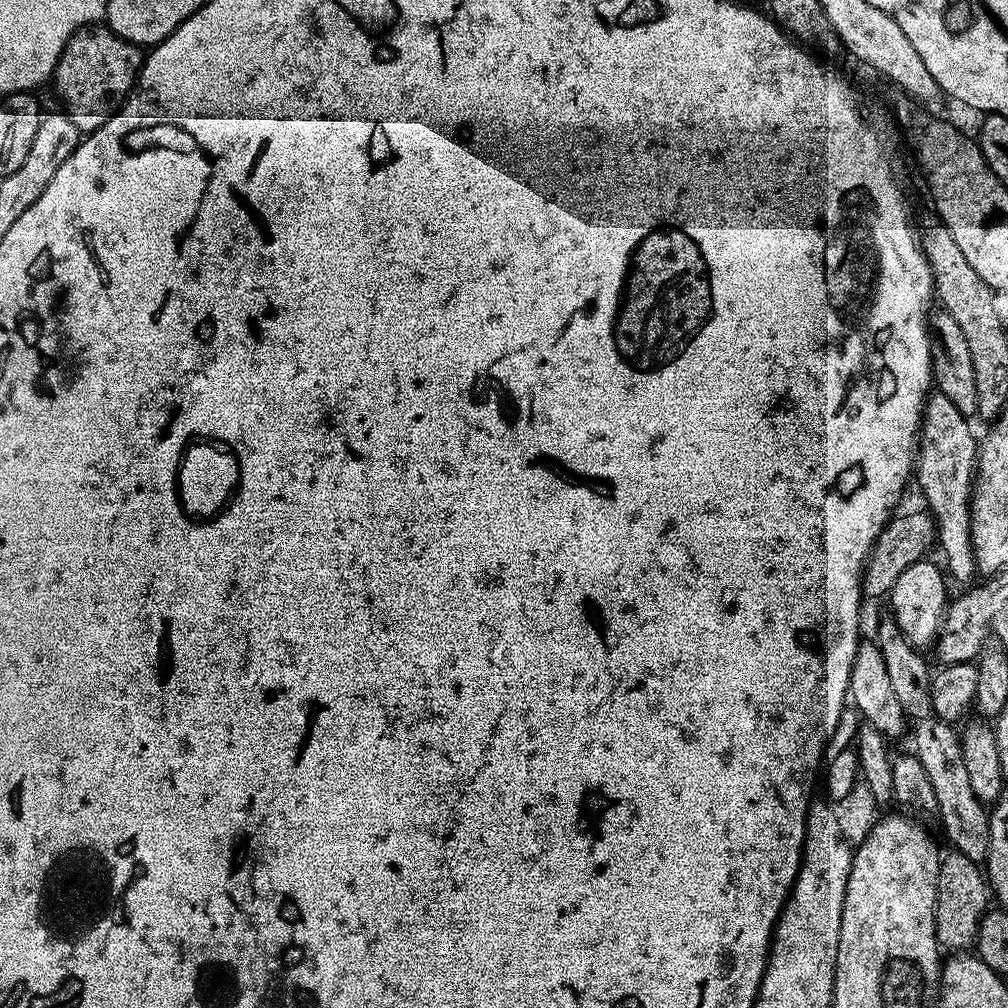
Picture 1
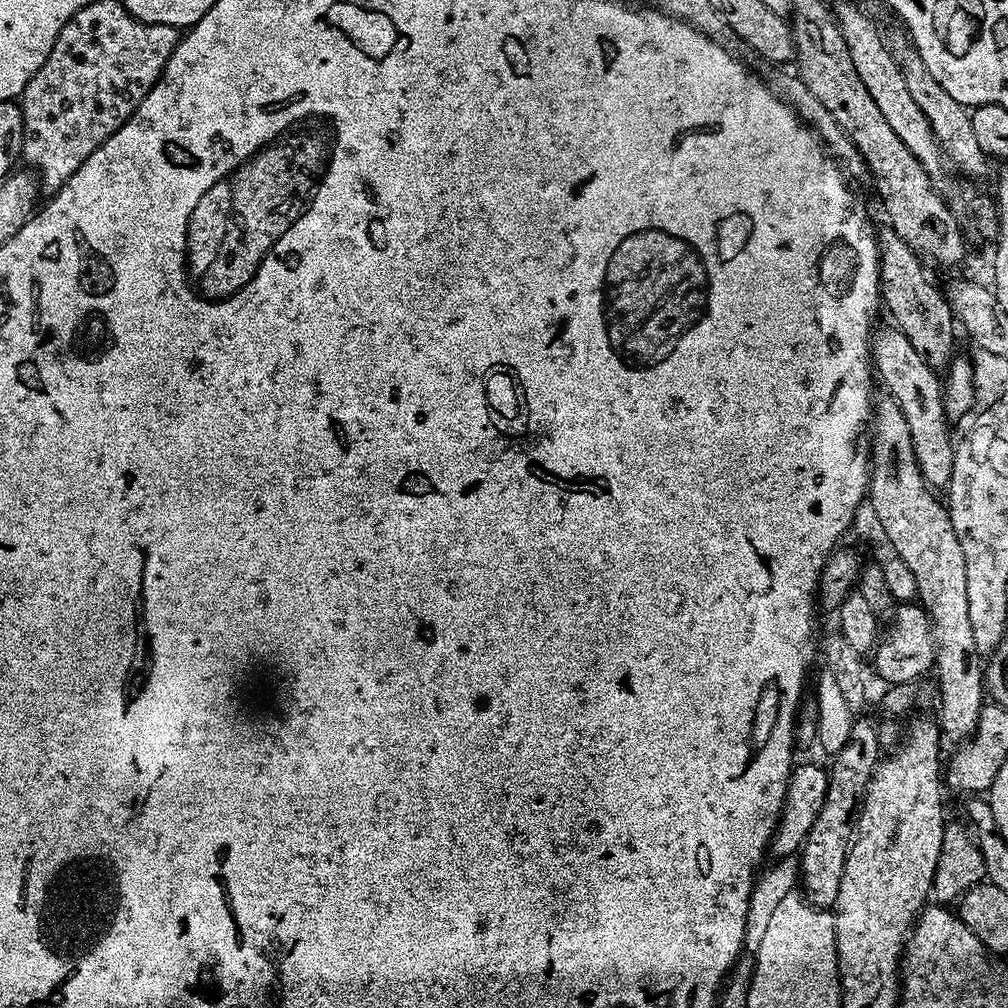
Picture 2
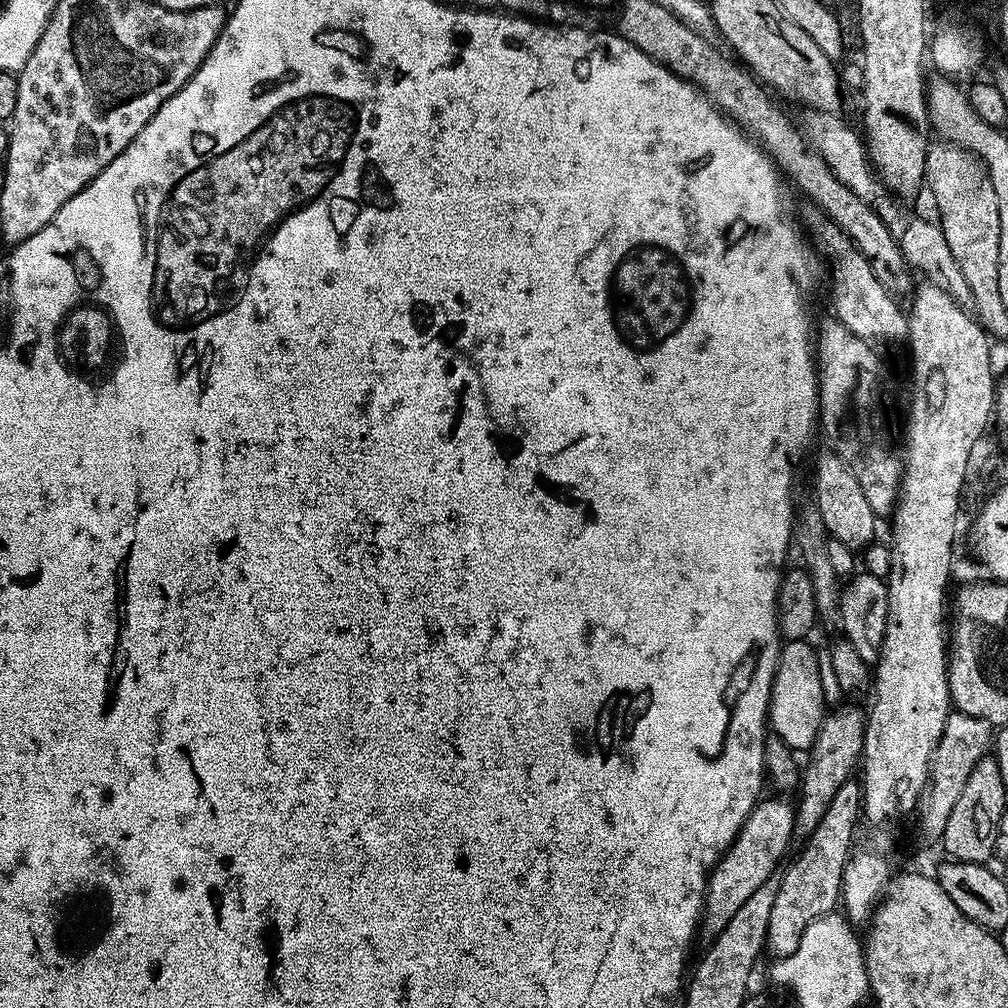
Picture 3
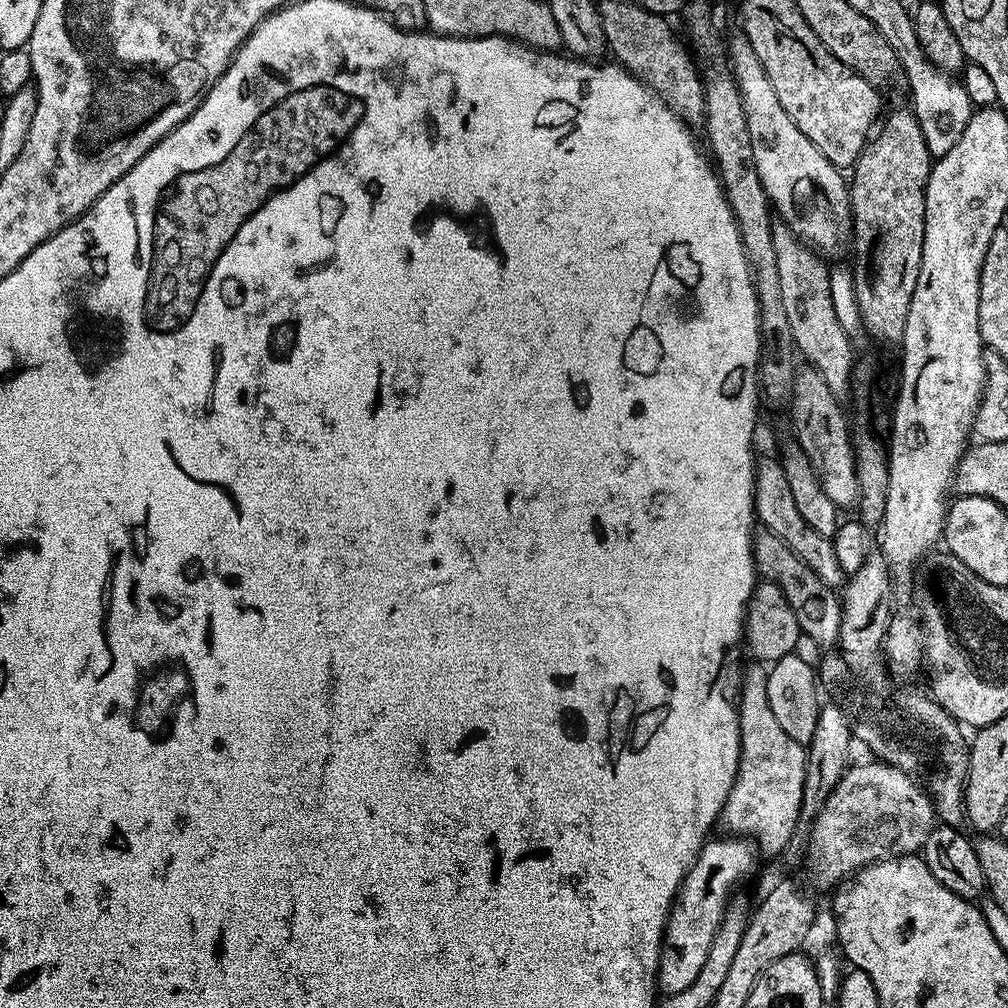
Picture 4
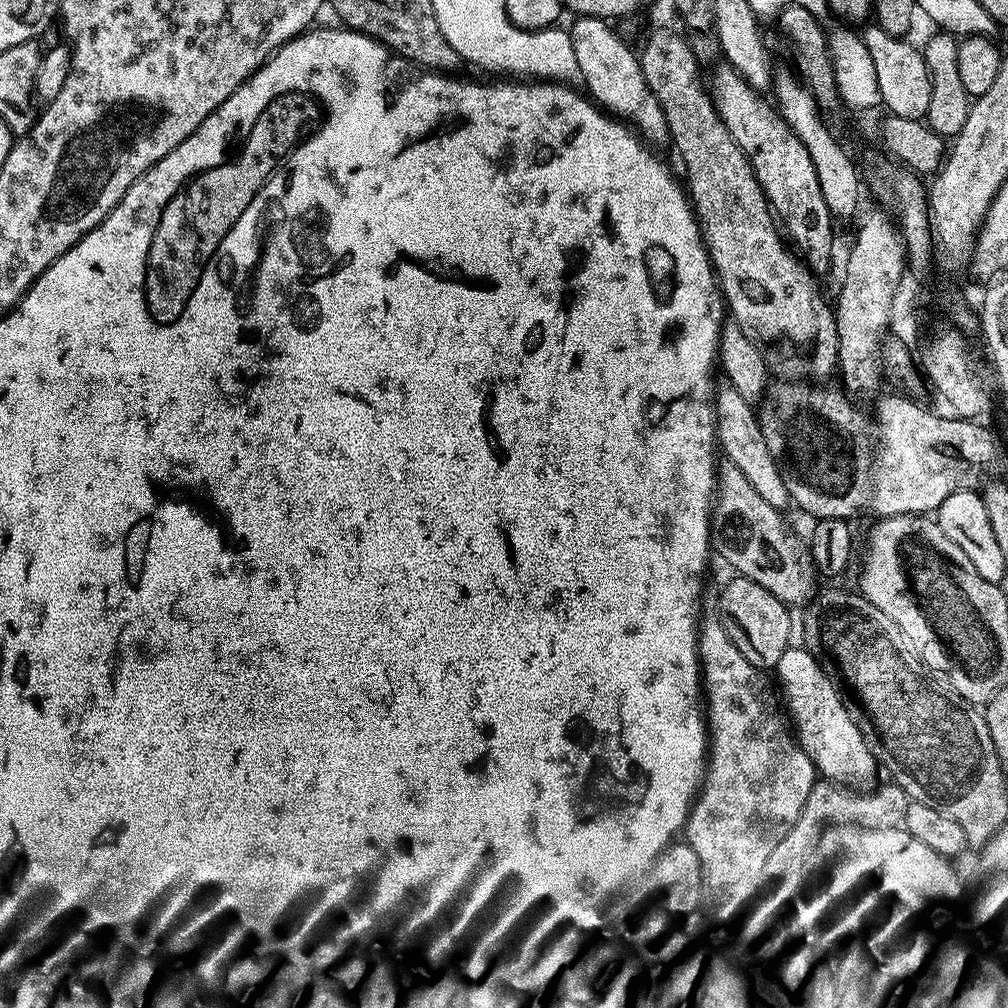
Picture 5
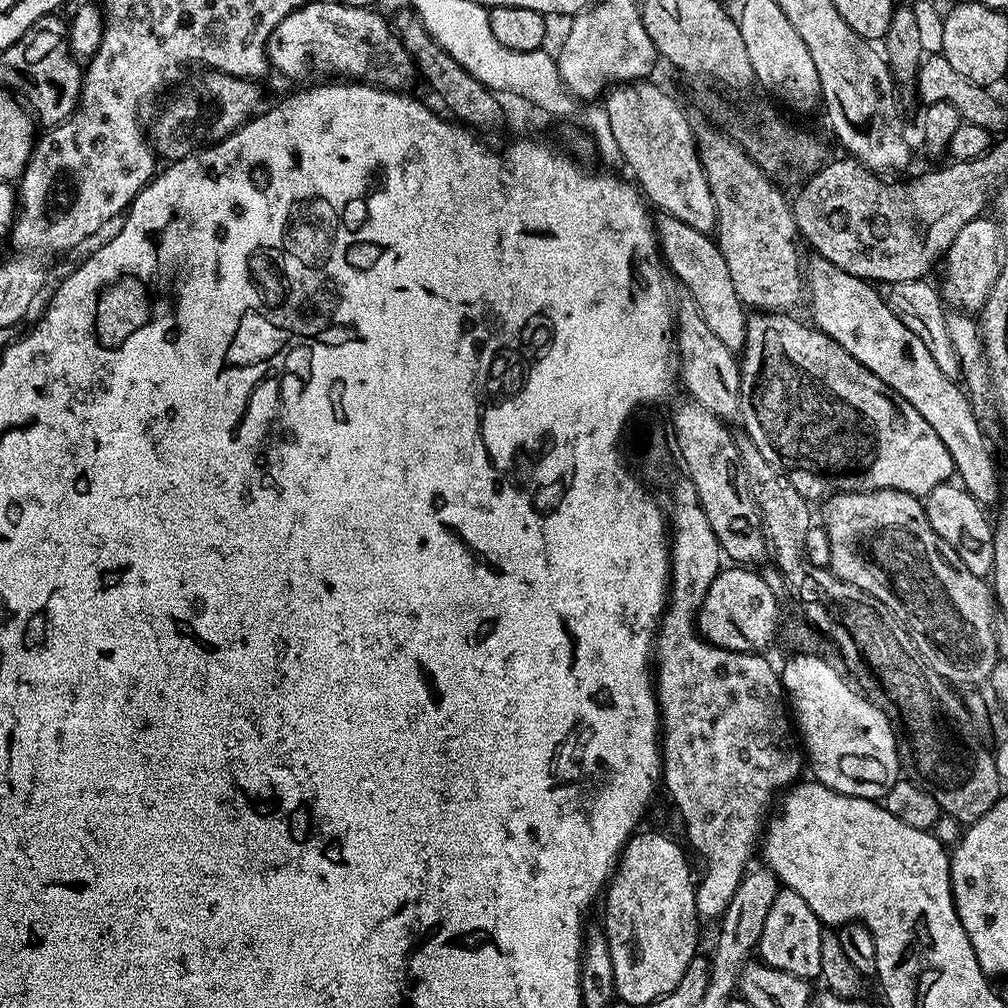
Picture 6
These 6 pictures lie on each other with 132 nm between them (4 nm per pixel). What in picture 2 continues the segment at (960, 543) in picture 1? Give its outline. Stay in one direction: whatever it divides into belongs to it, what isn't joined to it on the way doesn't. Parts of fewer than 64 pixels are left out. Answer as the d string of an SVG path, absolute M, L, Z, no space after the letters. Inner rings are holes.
M895 326L877 327L870 341L874 372L888 387L887 395L906 414L906 426L910 426L910 438L914 442L914 454L922 470L922 478L933 490L947 489L954 466L954 436L948 429L950 417L944 409L944 389L937 369L926 366L918 350L910 346L910 338Z

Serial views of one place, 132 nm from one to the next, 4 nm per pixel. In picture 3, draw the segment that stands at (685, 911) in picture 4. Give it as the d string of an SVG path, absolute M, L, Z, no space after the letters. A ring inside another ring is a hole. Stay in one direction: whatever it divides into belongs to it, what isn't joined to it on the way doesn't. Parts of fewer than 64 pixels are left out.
M764 798L757 803L736 836L736 841L728 847L727 852L721 855L716 867L713 868L712 875L708 878L708 893L704 895L702 917L702 932L705 932L708 938L715 938L724 929L726 922L730 922L730 918L734 918L734 914L746 903L746 898L750 898L750 894L754 894L754 890L758 890L758 886L762 886L762 882L770 878L770 874L778 871L781 867L780 863L781 865L785 863L784 855L787 854L788 847L796 836L796 805L792 800L788 801L788 798L780 799L784 800Z

